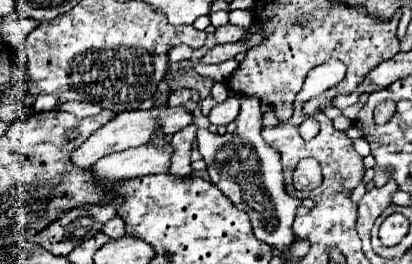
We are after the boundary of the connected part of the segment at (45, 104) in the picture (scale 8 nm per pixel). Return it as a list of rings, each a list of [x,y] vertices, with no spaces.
[[[44,95],[44,97],[38,97],[38,99],[34,101],[32,109],[34,109],[36,113],[40,113],[40,111],[52,111],[52,109],[58,109],[58,105],[60,105],[60,103],[56,103],[56,97]]]

